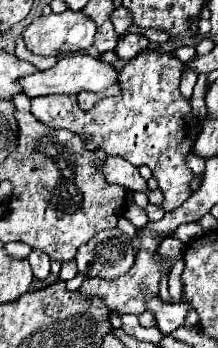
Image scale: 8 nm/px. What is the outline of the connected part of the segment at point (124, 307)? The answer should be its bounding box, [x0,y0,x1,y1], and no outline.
[79,252,161,314]

